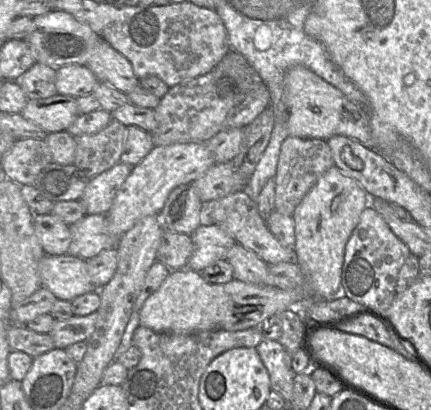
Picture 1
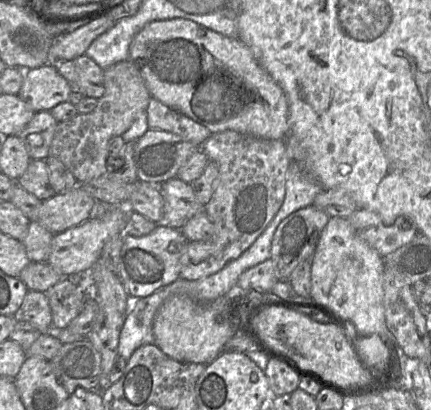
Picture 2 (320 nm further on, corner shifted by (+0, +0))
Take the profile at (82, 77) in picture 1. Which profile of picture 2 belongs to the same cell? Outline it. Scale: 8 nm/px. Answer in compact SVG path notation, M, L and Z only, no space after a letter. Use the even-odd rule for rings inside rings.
M56 64L25 70L18 96L36 113L50 111L60 103L68 102L69 82L58 72Z

